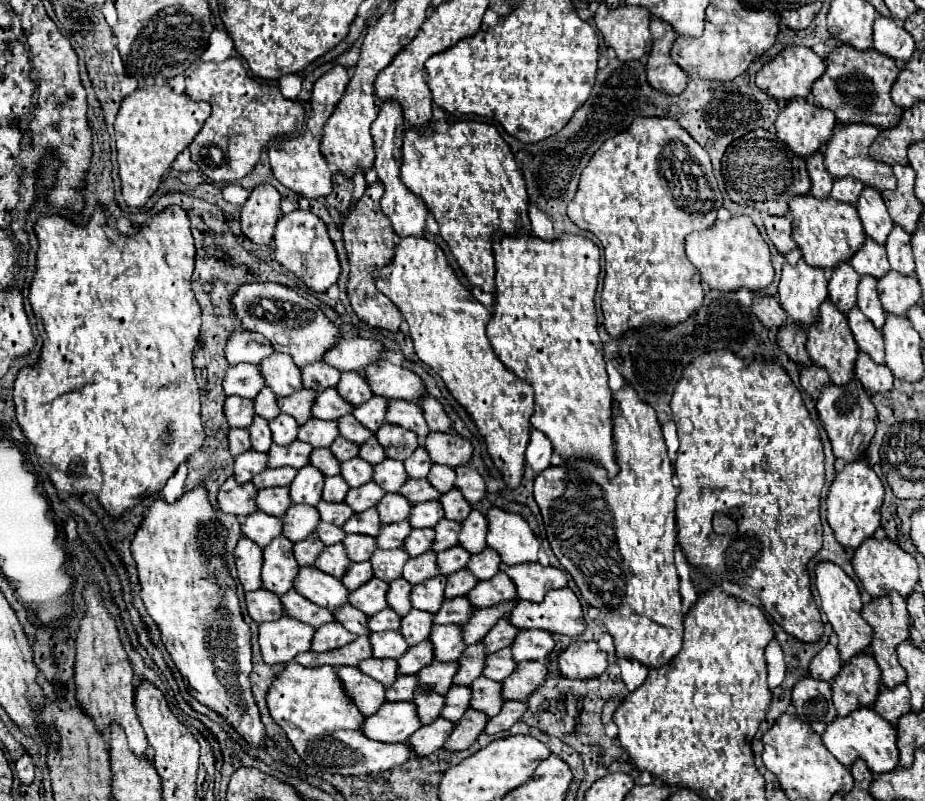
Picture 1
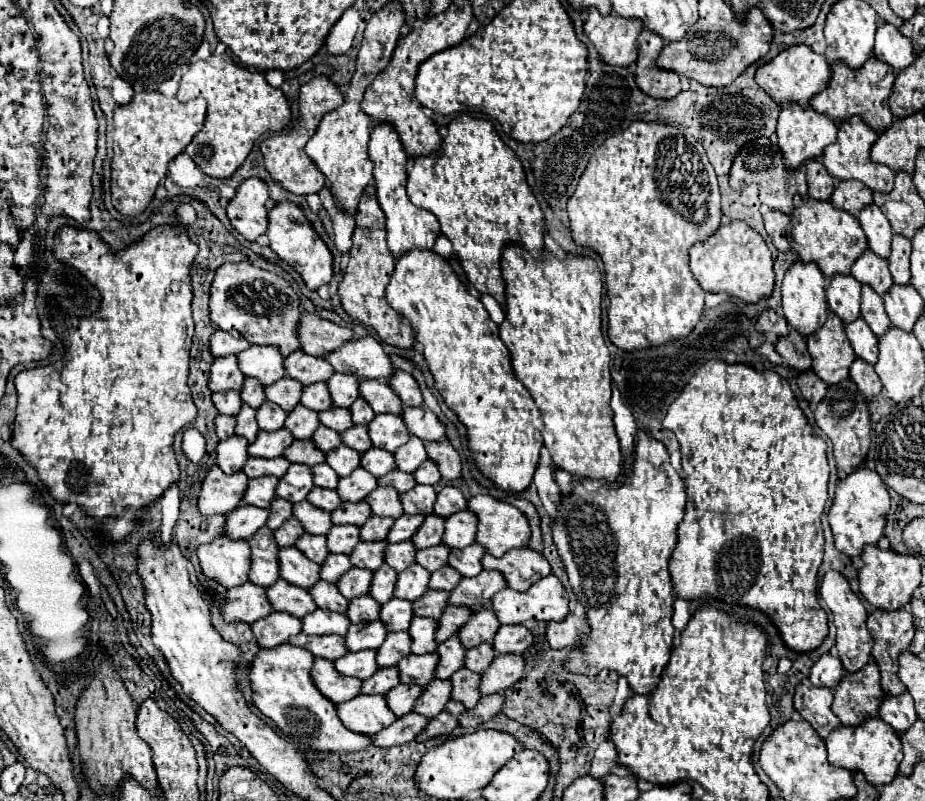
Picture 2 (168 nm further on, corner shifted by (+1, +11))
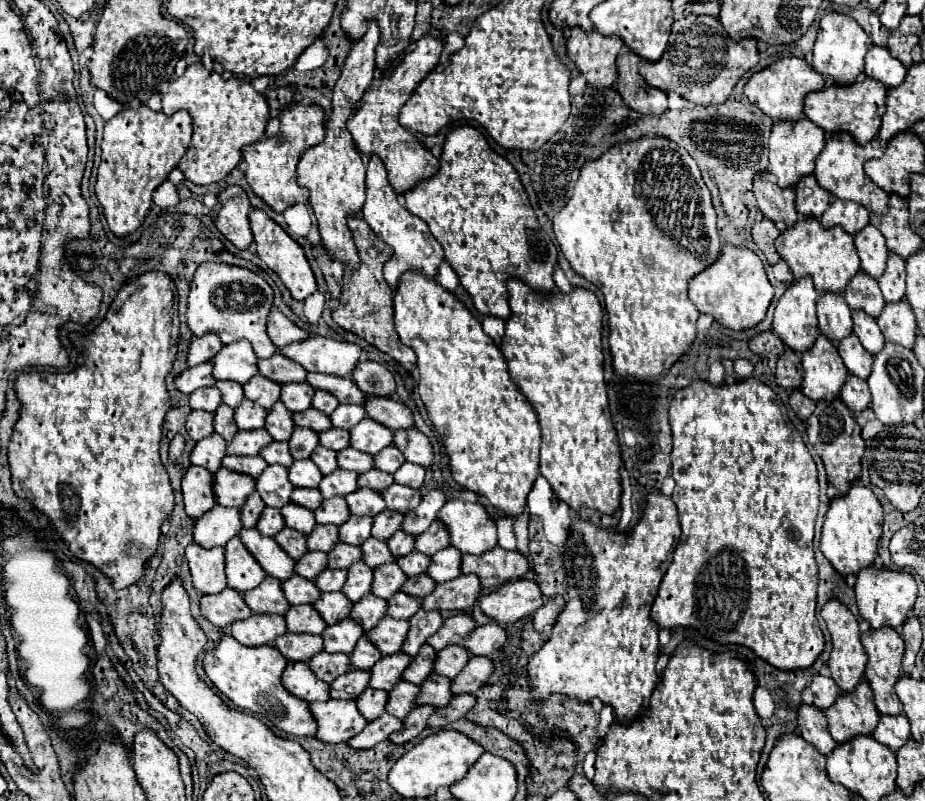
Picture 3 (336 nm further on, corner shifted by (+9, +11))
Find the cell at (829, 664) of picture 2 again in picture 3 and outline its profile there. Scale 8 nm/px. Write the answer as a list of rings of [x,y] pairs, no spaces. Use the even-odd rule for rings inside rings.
[[[814,674],[812,676],[812,684],[810,684],[812,692],[814,692],[814,704],[820,706],[822,710],[832,706],[832,702],[838,698],[840,688],[836,686],[834,678],[830,676],[822,676],[822,674]]]

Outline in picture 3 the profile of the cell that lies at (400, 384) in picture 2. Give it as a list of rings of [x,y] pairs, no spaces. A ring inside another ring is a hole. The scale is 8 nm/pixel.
[[[360,362],[358,370],[354,370],[352,378],[358,384],[358,388],[364,390],[366,396],[370,396],[370,398],[394,396],[394,392],[396,392],[394,374],[378,362]]]

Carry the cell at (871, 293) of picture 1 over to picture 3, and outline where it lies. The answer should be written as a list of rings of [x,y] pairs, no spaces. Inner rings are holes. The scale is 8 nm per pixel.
[[[852,310],[852,320],[854,320],[854,334],[860,338],[862,346],[870,352],[876,354],[884,346],[884,336],[876,324],[874,318],[870,318],[864,310]]]

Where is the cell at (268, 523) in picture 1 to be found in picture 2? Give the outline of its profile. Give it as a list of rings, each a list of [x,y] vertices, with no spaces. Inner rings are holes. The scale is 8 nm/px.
[[[242,504],[226,516],[224,536],[230,540],[246,540],[258,528],[262,528],[266,524],[266,518],[268,518],[268,510]]]

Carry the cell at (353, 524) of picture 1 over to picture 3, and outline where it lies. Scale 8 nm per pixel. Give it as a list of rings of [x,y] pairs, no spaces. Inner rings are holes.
[[[330,498],[330,500],[322,500],[322,506],[314,512],[314,516],[318,524],[342,526],[346,518],[350,518],[350,510],[344,498]]]

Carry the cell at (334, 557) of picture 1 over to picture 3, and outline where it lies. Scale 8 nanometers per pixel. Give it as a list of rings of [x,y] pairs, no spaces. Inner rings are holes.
[[[284,528],[282,534],[278,534],[278,538],[274,538],[282,550],[286,550],[294,560],[300,560],[308,548],[306,548],[306,534],[298,532],[298,530],[290,530]]]

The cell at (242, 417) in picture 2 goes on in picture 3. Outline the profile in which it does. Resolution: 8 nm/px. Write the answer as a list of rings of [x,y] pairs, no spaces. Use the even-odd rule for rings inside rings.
[[[220,404],[220,408],[214,414],[214,430],[226,438],[226,442],[232,442],[238,434],[238,426],[234,422],[234,410],[226,404]]]

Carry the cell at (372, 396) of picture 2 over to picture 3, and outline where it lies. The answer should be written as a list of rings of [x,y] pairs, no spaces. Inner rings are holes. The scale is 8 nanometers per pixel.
[[[308,374],[306,382],[314,386],[316,390],[330,390],[340,404],[366,404],[366,394],[354,384],[352,378],[340,378],[340,376],[328,376],[328,374]]]

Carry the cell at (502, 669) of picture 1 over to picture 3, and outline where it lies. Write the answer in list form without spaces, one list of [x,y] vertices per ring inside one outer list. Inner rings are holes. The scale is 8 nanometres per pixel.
[[[460,644],[446,646],[444,650],[438,652],[434,672],[448,676],[448,678],[454,678],[462,672],[462,668],[466,666],[468,660],[470,660],[470,652],[464,646],[460,646]]]

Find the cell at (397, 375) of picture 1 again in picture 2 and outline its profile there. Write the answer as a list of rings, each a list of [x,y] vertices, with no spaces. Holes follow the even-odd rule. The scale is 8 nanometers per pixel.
[[[372,336],[350,340],[338,350],[326,354],[324,360],[334,368],[334,372],[368,380],[388,380],[394,372],[390,358],[382,352],[380,342]]]

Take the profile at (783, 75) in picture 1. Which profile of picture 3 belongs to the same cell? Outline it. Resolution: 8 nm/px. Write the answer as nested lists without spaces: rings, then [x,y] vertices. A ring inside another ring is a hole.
[[[786,56],[786,58],[780,58],[778,62],[774,62],[772,66],[764,68],[760,72],[754,72],[744,86],[744,94],[764,114],[768,114],[774,122],[778,122],[778,120],[798,120],[798,118],[802,118],[804,96],[808,92],[820,90],[824,86],[826,86],[824,78],[804,58]]]

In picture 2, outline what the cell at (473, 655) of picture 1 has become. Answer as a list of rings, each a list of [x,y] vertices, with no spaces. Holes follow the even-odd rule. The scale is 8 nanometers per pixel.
[[[458,636],[454,638],[448,638],[446,642],[442,642],[438,646],[438,670],[434,670],[434,678],[440,678],[440,680],[446,680],[450,678],[456,670],[460,670],[464,666],[464,646],[460,644]]]

